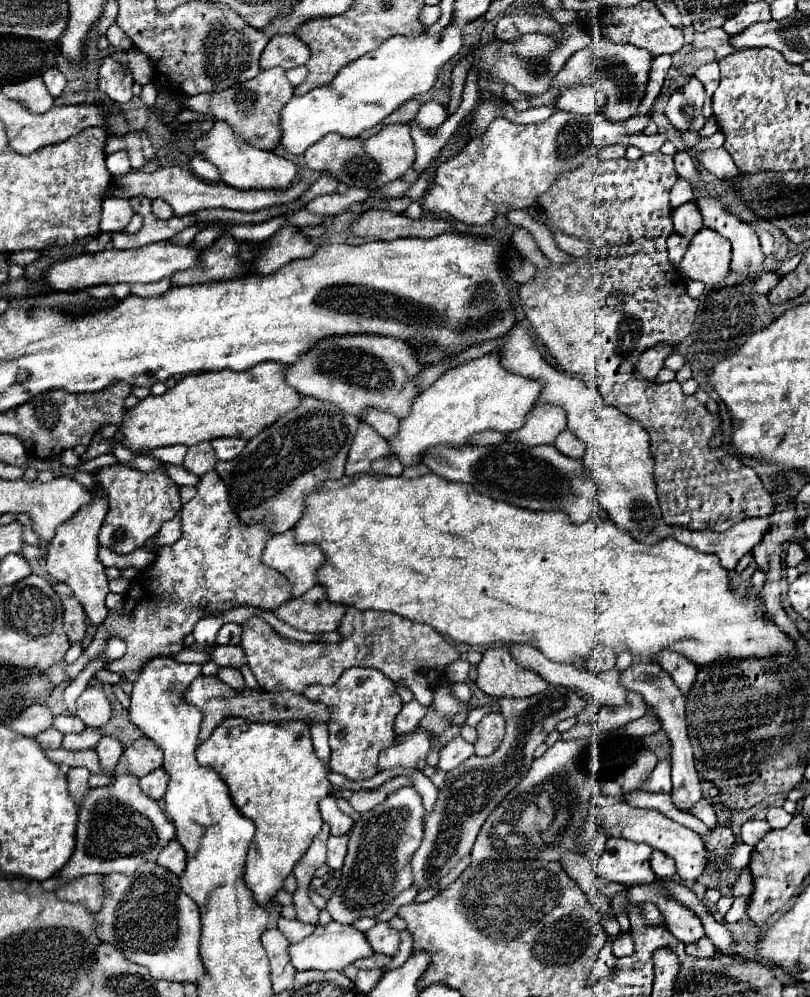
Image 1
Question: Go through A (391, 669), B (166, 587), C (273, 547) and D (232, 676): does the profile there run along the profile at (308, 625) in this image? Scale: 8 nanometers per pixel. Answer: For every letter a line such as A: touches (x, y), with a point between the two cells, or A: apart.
A: touches (341, 619)
B: touches (282, 604)
C: touches (305, 591)
D: apart

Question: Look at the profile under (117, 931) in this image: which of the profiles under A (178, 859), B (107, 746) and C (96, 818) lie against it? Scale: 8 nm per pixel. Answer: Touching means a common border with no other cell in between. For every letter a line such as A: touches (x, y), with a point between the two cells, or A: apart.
A: touches (167, 869)
B: apart
C: touches (134, 872)

